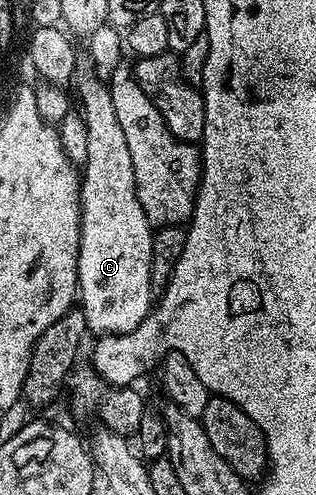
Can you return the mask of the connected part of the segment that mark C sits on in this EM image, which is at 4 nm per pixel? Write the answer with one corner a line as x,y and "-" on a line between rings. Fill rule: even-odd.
79,63
74,75
74,85
80,98
80,111
86,124
87,135
87,158
82,165
80,177
80,253
78,254
78,266
76,267
76,282
78,285
78,304
84,310
84,317
88,323
88,332
100,336
113,336
114,334
126,334
135,328
148,317
154,307
154,293
152,291
152,233
153,225
149,224
146,218
146,210
142,210
142,202
138,202
138,190
134,182
134,162
130,157
130,150
127,149
126,138
122,126
119,125
118,114
115,113
113,99
108,90
107,83
100,79
91,65

